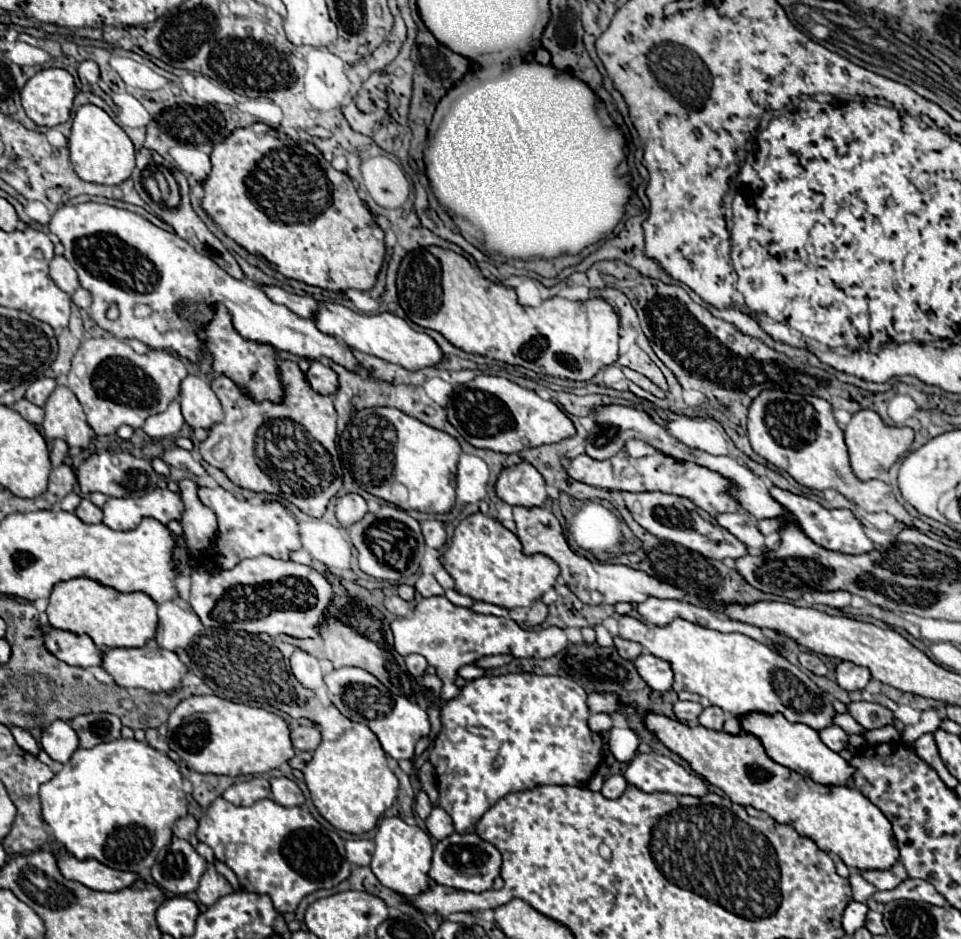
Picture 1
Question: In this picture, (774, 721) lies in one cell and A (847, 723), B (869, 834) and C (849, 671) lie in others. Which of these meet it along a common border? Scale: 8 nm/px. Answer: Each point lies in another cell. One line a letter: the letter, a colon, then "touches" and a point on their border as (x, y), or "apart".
A: apart
B: touches (790, 768)
C: apart

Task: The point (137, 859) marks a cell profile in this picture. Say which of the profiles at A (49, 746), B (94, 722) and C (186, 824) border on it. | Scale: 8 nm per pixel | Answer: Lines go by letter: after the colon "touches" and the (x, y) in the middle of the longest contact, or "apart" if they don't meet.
A: touches (70, 756)
B: touches (99, 744)
C: touches (176, 821)

